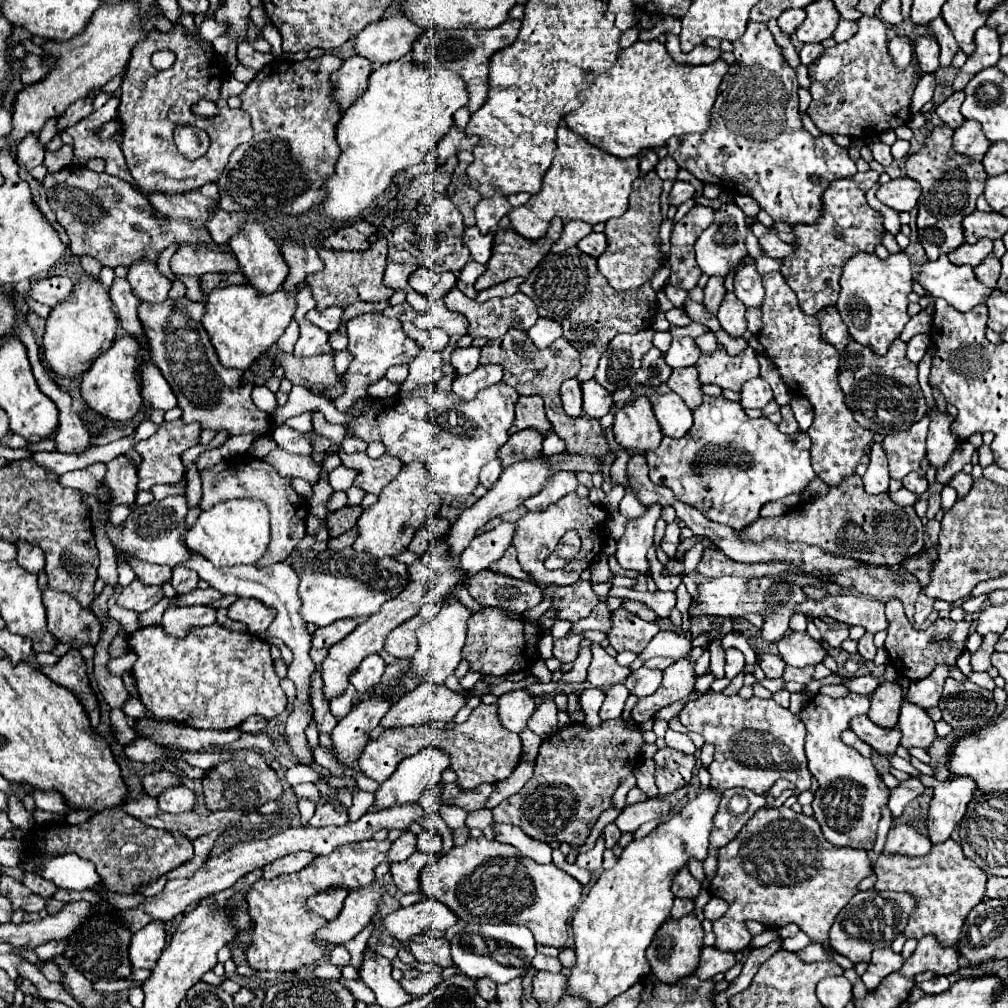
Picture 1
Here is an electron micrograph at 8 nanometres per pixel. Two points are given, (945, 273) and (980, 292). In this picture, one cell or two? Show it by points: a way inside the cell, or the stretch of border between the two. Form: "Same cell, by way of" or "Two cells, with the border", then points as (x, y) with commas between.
Same cell, by way of (956, 294)

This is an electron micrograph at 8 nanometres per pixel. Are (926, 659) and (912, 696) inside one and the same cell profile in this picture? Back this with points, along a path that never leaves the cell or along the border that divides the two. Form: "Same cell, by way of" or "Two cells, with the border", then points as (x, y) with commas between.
Two cells, with the border (911, 681), (920, 681), (922, 678), (927, 678), (937, 665), (956, 665)

